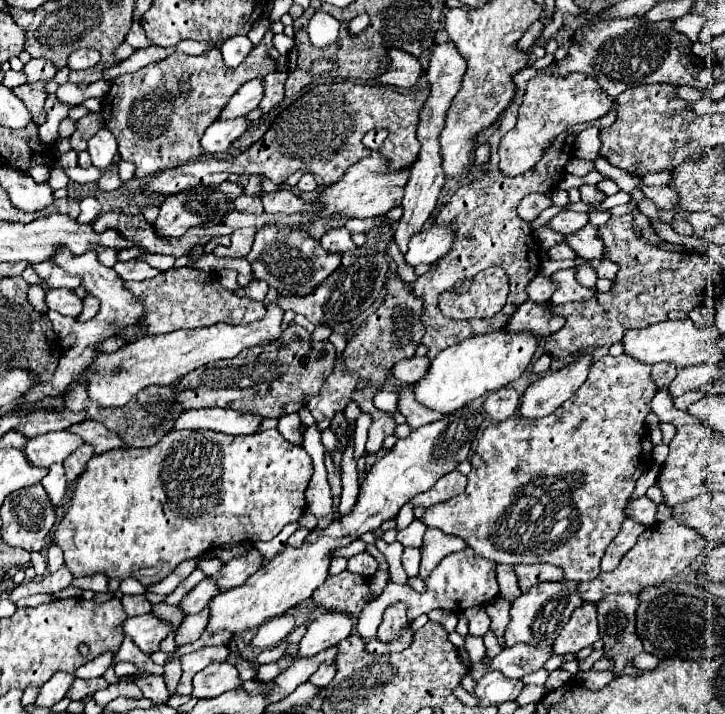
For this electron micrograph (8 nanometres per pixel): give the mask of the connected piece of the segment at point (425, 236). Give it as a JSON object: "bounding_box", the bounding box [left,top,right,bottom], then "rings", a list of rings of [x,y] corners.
{"bounding_box":[405,224,453,266],"rings":[[[433,224],[429,230],[421,230],[421,234],[413,236],[413,242],[409,242],[409,250],[405,254],[405,262],[409,266],[433,264],[451,250],[453,240],[453,224]]]}

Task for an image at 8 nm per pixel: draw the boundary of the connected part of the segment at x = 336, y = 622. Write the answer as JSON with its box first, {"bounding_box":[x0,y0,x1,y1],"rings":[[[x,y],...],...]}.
{"bounding_box":[299,612,353,656],"rings":[[[325,612],[307,626],[307,634],[299,642],[299,656],[313,656],[321,650],[337,646],[353,632],[353,618],[345,612]]]}

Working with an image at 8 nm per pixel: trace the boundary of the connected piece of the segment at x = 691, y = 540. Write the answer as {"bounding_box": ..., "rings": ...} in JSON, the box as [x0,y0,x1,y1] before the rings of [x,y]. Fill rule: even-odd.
{"bounding_box":[579,518,707,602],"rings":[[[667,518],[657,522],[639,534],[635,546],[623,556],[621,564],[613,572],[601,572],[597,578],[579,584],[579,594],[585,602],[599,602],[607,594],[639,594],[645,586],[655,586],[685,570],[703,550],[707,548],[707,540],[701,534],[695,534],[693,528],[679,524],[675,518]]]}

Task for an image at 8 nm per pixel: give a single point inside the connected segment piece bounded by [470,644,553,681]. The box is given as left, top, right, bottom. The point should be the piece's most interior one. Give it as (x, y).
(521, 659)

